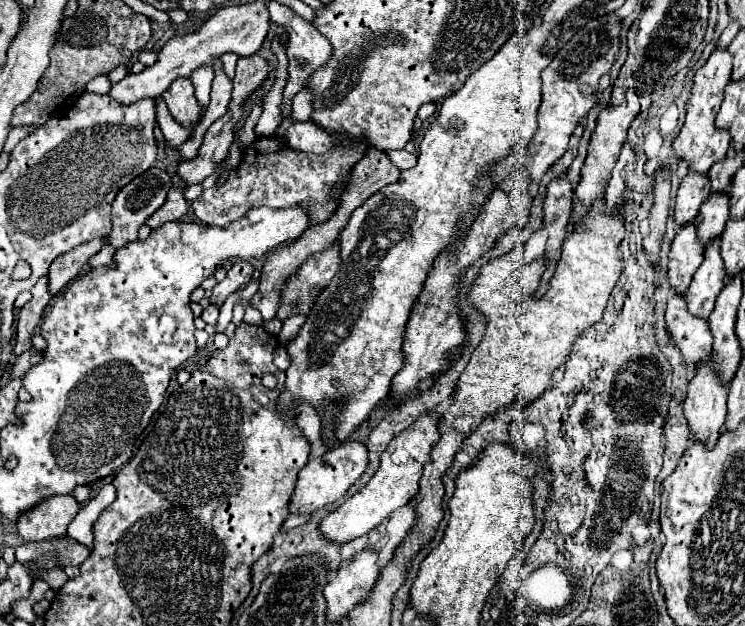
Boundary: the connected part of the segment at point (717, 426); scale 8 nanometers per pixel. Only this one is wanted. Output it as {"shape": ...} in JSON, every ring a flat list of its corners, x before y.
{"shape":[[711,364,703,372,695,372,689,382,687,400,683,402,683,416,687,420,691,440,703,442,709,450,723,432,723,420,727,414,727,388,719,388]]}

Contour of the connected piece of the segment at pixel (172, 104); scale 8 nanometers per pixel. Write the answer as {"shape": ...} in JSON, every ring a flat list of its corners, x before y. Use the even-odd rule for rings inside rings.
{"shape":[[175,78,171,88,167,88,161,98,165,100,171,116,183,126,193,126,201,120,201,108,193,94,193,84,189,78]]}

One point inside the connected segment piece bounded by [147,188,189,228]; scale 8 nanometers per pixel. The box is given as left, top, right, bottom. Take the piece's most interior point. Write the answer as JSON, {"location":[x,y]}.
{"location":[175,208]}

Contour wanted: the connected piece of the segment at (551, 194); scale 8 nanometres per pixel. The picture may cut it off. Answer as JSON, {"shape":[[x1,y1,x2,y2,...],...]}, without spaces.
{"shape":[[553,178,547,186,547,198,545,198,545,218,543,226,549,230,549,240,545,254,549,256,547,270,541,278,541,286,537,296,549,290,549,282,557,268,557,258,561,254,561,244,565,240,565,228,569,226,571,210,573,210,573,186,565,178]]}

